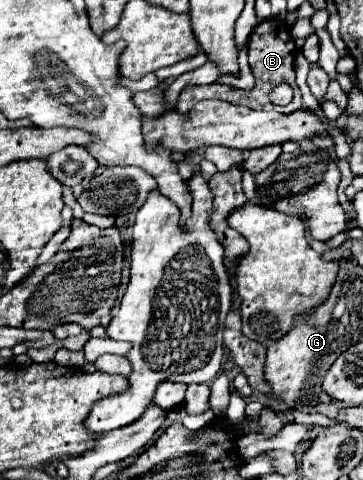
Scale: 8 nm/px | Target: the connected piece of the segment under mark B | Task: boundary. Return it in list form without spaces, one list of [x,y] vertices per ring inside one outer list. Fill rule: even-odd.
[[[278,18],[272,20],[272,26],[266,26],[264,22],[264,28],[258,28],[250,34],[248,38],[248,62],[250,62],[250,68],[252,68],[252,74],[256,78],[256,84],[252,90],[240,90],[240,88],[234,88],[234,86],[226,86],[226,84],[208,84],[208,86],[194,86],[194,84],[188,84],[182,92],[180,92],[180,98],[178,98],[178,104],[176,104],[176,110],[186,114],[188,110],[192,110],[194,104],[202,102],[202,100],[212,100],[212,98],[218,98],[218,100],[226,100],[226,102],[234,102],[234,104],[246,104],[248,108],[254,108],[254,110],[277,110],[282,114],[290,114],[302,108],[303,100],[300,89],[296,84],[296,76],[294,76],[294,52],[296,52],[296,44],[292,42],[292,36],[290,36],[290,28],[286,24],[286,20]],[[280,82],[288,82],[293,88],[293,100],[285,107],[275,106],[268,100],[268,92],[274,84],[280,84]]]

